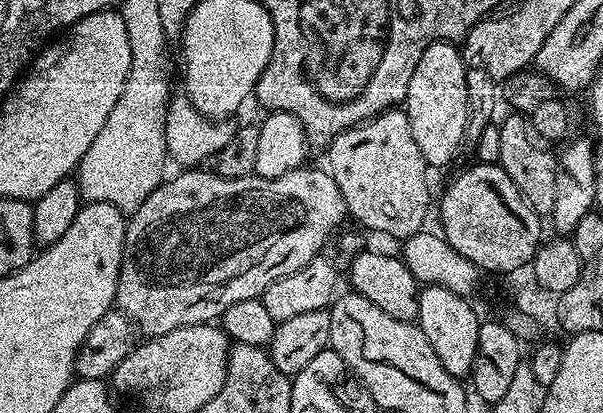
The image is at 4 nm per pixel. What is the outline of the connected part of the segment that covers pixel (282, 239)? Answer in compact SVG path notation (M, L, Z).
M185 168L179 172L182 174L175 175L170 182L169 179L162 181L161 185L155 188L155 192L151 192L151 196L147 196L147 200L143 200L143 204L139 204L137 211L128 219L125 228L125 247L123 248L123 260L121 261L121 271L119 272L115 306L121 313L126 314L130 318L134 327L142 335L156 336L158 334L166 334L175 328L194 326L200 322L216 323L220 319L221 314L227 312L227 308L231 308L231 304L235 304L239 300L260 298L263 291L267 288L267 284L279 280L279 276L290 274L299 268L303 268L303 264L307 264L312 258L318 257L321 250L325 247L326 240L344 223L341 221L346 221L347 211L343 196L339 192L333 177L324 169L309 170L310 168L302 168L287 172L278 178L258 178L256 176L221 178L212 169L205 169Z

